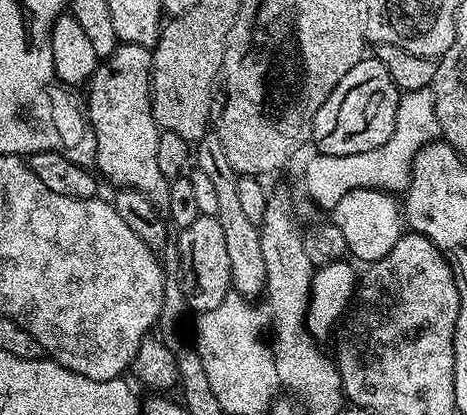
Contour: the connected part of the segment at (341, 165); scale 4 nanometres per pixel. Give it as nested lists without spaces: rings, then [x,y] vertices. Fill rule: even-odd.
[[[432,89],[403,92],[390,140],[378,149],[372,149],[370,153],[313,154],[314,157],[307,161],[304,169],[306,191],[309,197],[326,211],[330,211],[346,193],[358,188],[403,193],[408,190],[409,181],[412,179],[412,167],[417,153],[439,135],[440,126]]]

